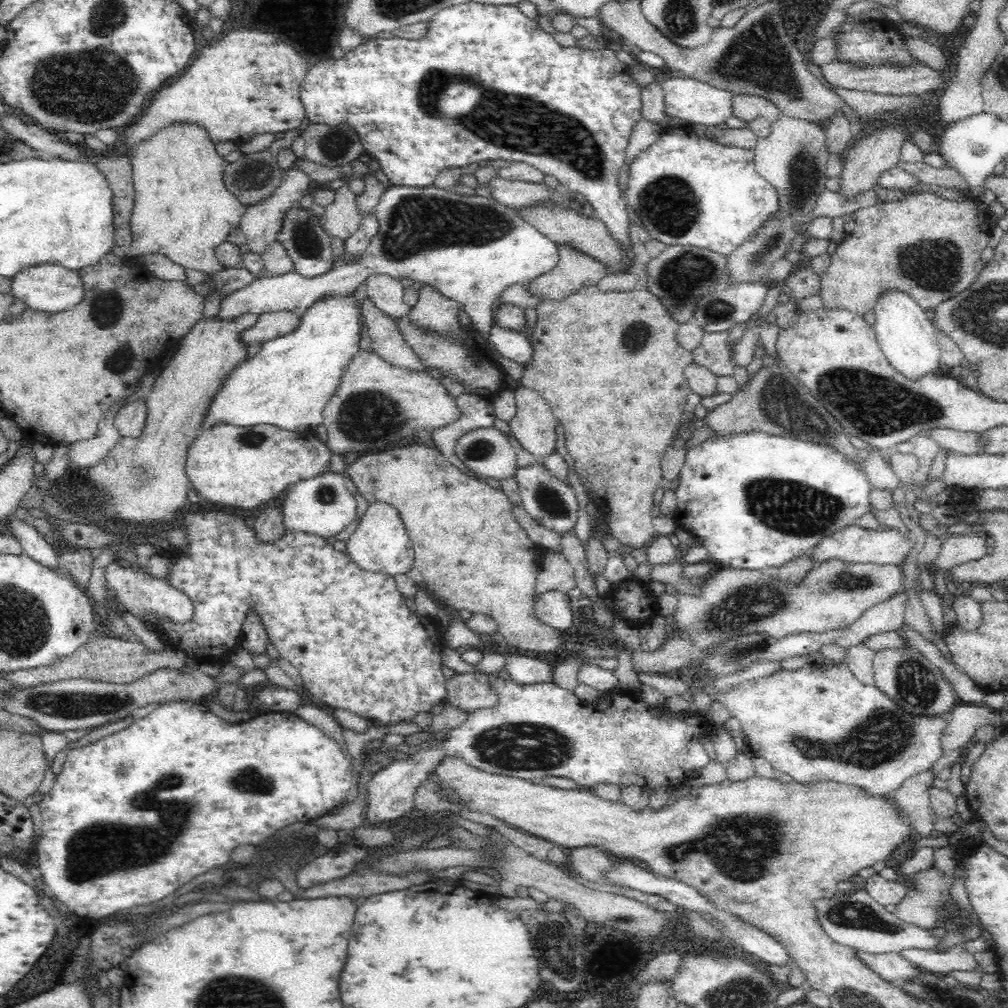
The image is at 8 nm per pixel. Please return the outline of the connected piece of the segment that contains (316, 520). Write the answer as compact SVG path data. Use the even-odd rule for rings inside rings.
M326 473L296 481L290 486L283 503L284 528L316 534L322 538L335 537L356 519L357 503L340 474Z

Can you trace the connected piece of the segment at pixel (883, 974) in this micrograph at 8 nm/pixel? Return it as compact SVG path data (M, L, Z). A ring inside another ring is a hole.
M856 950L856 956L865 964L868 969L876 973L882 980L894 983L896 980L914 980L920 973L911 962L908 962L901 954L870 954Z

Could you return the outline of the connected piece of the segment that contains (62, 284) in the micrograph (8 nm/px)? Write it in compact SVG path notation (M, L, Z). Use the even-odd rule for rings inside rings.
M61 264L28 265L9 278L10 292L32 310L47 313L72 308L83 296L82 279L77 271Z

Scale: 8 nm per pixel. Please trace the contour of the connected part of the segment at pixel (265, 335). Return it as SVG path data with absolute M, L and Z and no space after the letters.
M290 309L265 312L258 318L256 326L252 326L250 330L244 332L244 341L248 345L262 345L264 341L276 338L277 336L288 335L300 326L305 311Z

